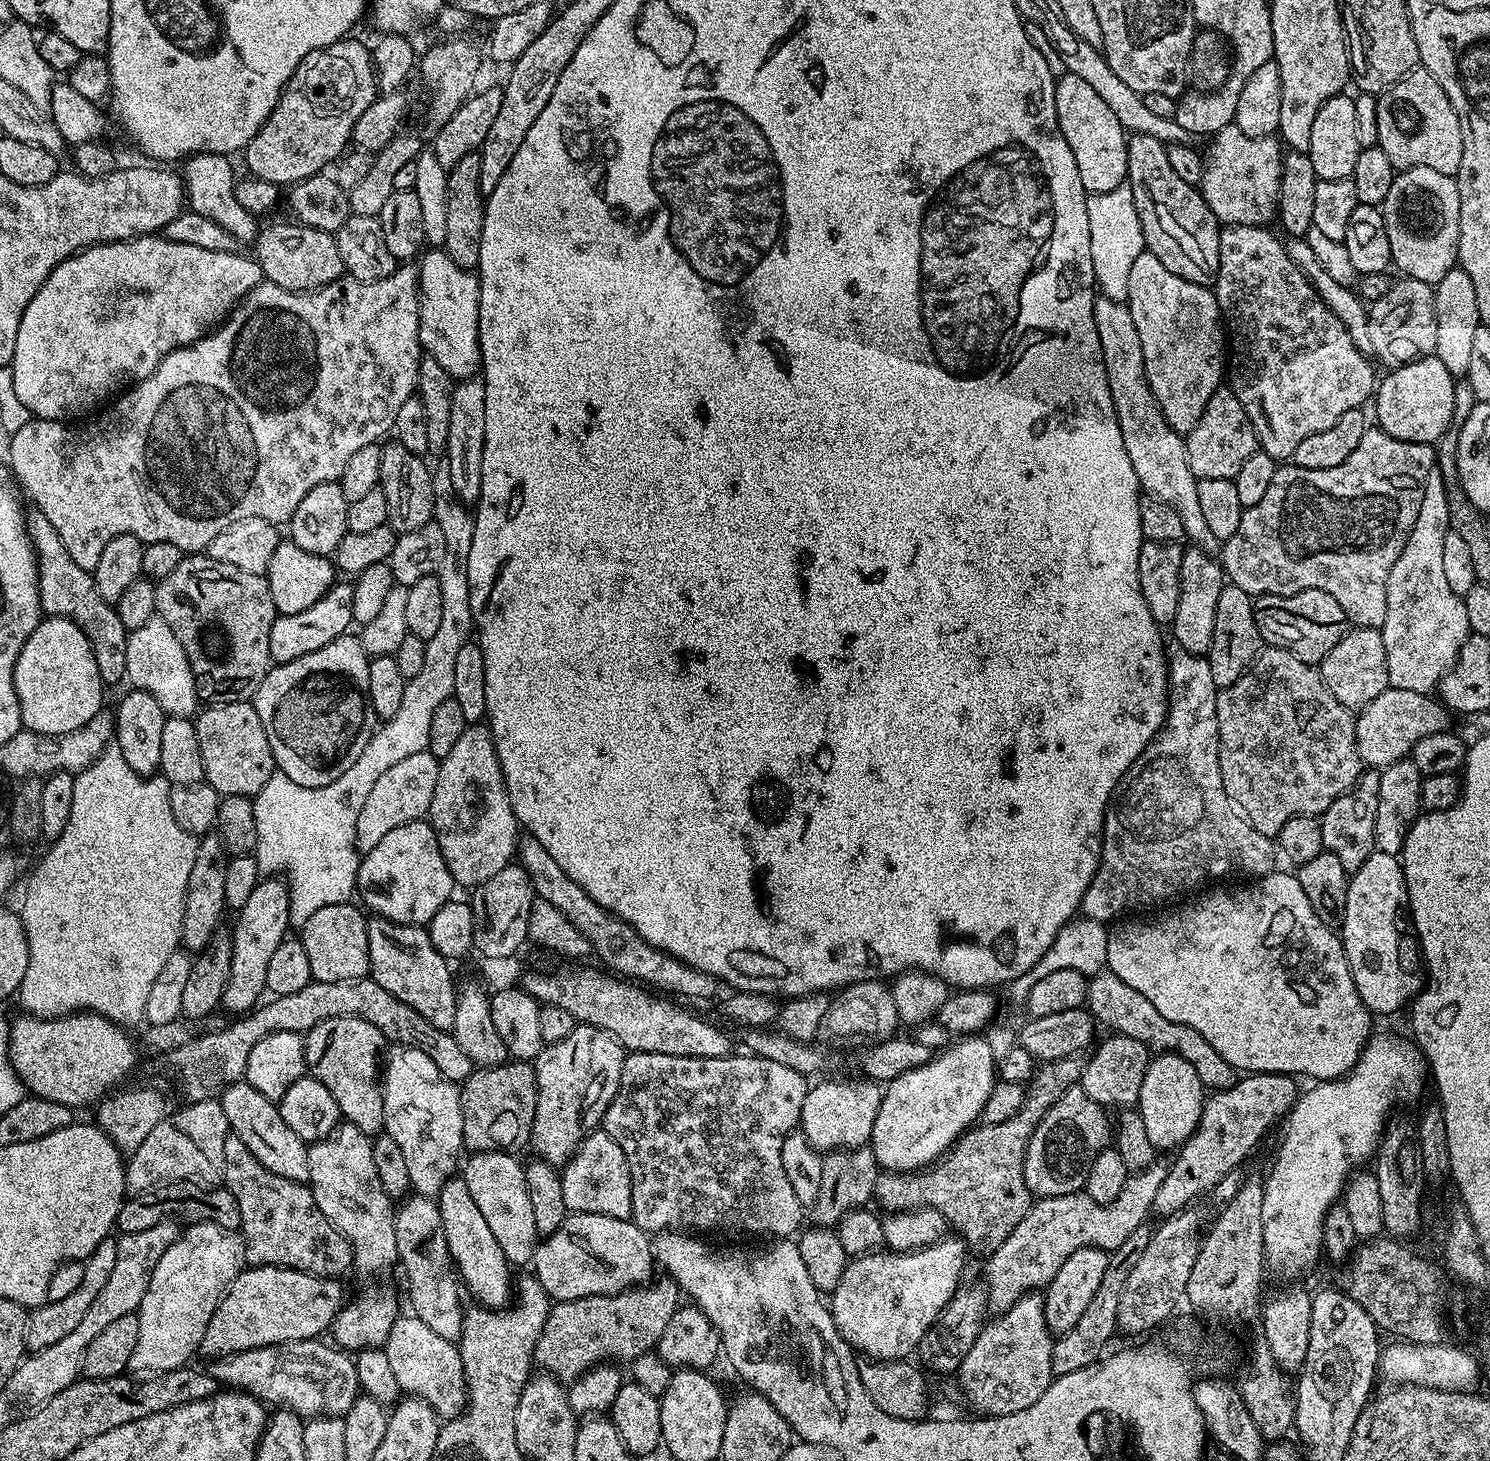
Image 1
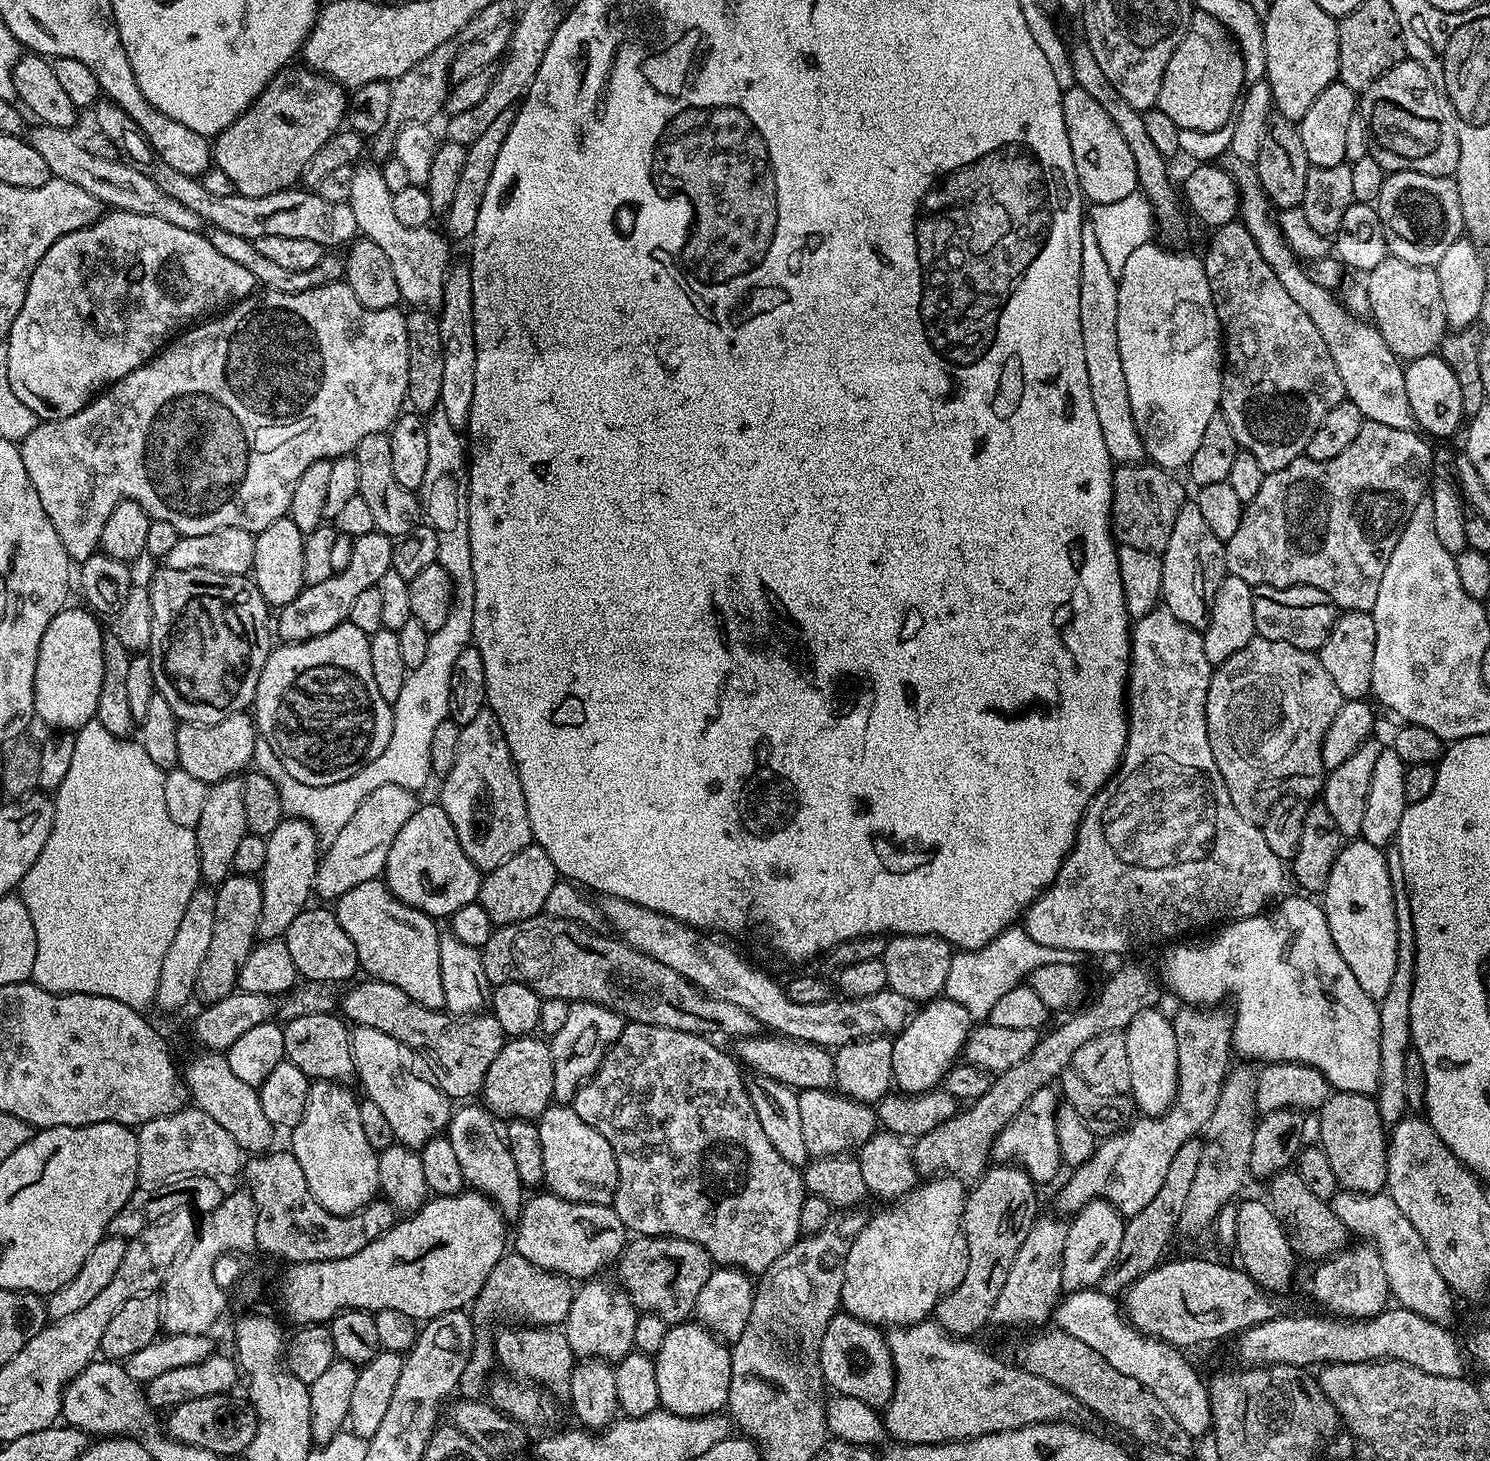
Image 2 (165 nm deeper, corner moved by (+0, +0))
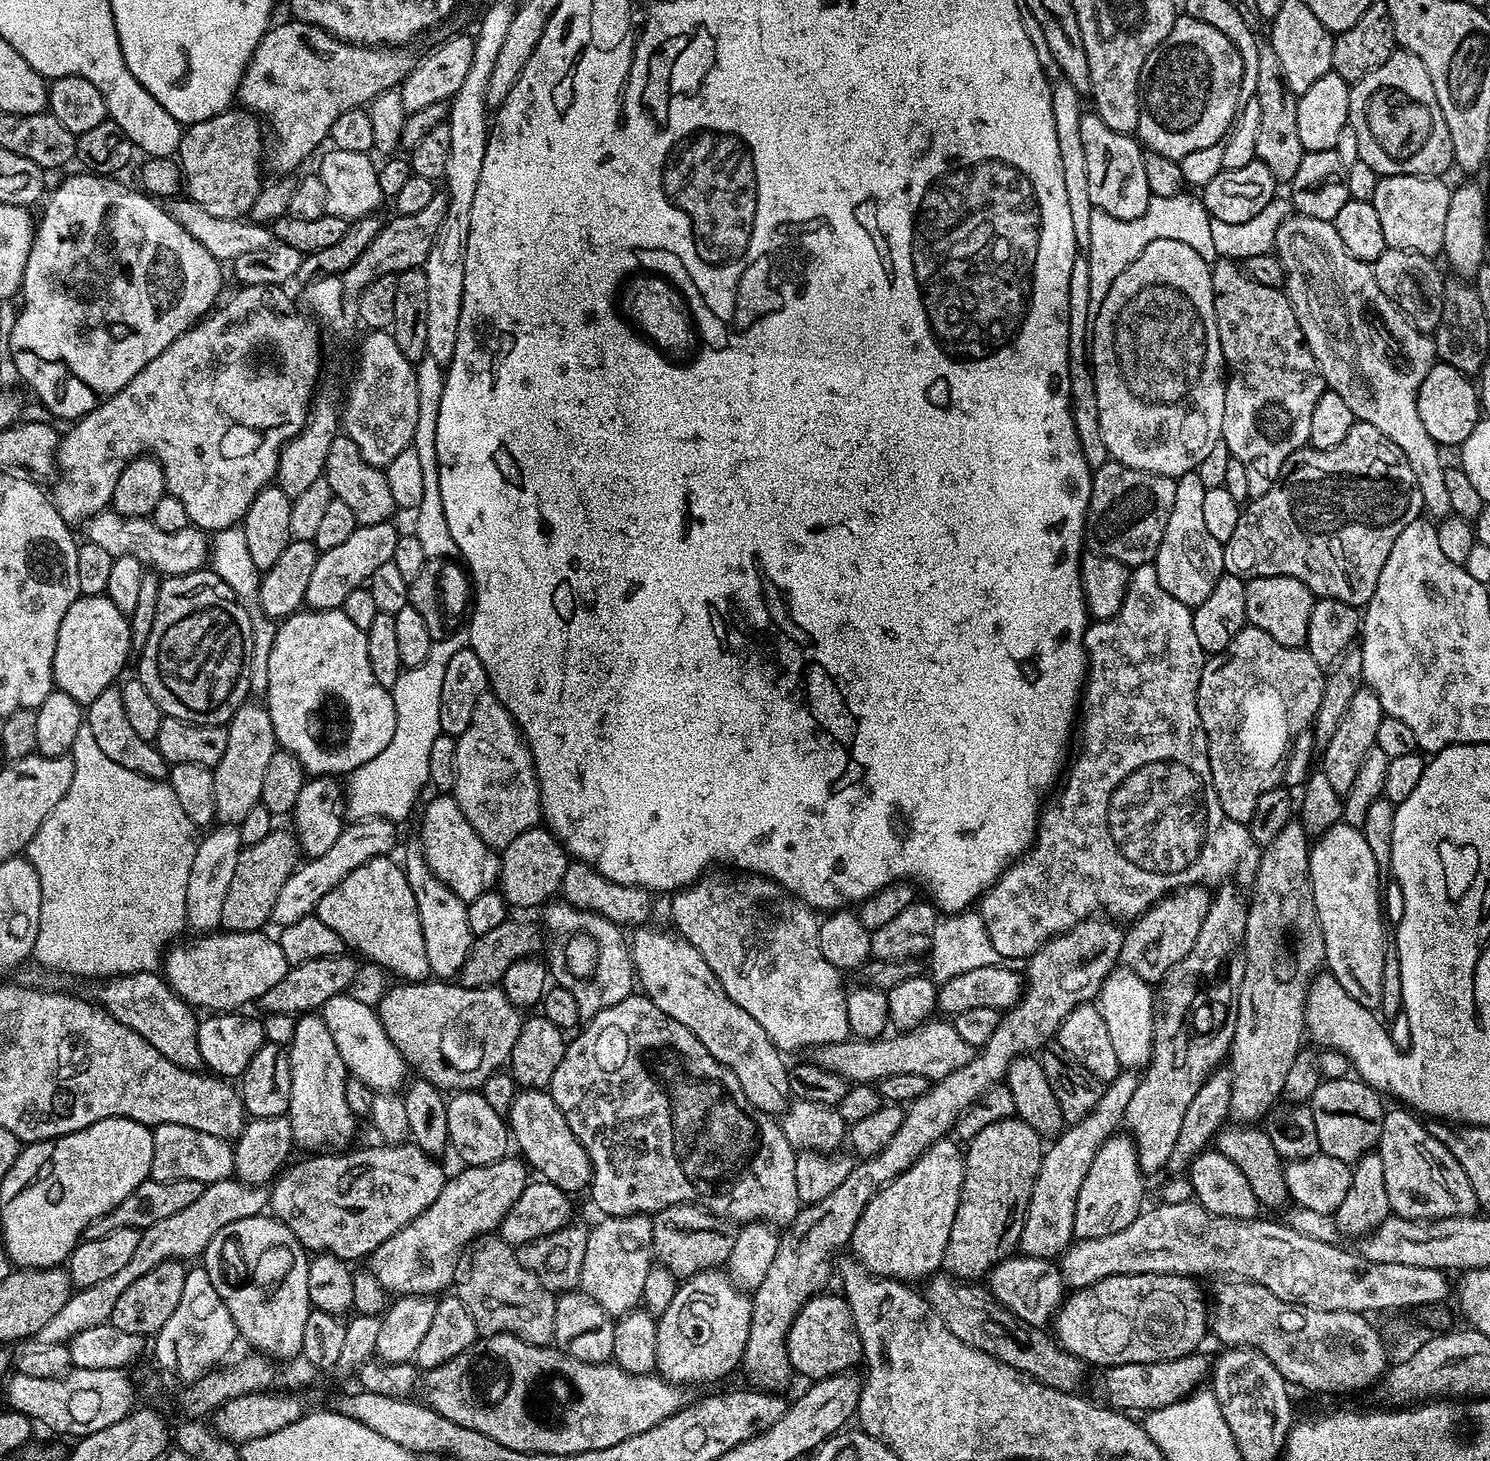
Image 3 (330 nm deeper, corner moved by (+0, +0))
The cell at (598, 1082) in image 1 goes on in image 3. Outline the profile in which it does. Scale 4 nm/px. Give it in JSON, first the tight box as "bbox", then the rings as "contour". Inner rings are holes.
{"bbox":[543,898,634,1018],"contour":[[[556,898],[543,905],[544,924],[546,929],[546,967],[551,979],[561,984],[570,994],[574,994],[578,1002],[578,1014],[581,1018],[597,1016],[602,1010],[610,1006],[618,1006],[618,1002],[625,1000],[634,992],[634,969],[629,941],[623,936],[621,925],[610,922],[593,912],[578,910],[572,904],[564,903],[563,899]]]}

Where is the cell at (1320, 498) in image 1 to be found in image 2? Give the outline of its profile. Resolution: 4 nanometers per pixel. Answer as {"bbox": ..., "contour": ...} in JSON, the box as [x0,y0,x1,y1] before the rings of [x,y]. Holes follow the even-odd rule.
{"bbox":[1224,420,1432,612],"contour":[[[1365,420],[1362,430],[1358,430],[1358,438],[1354,438],[1354,442],[1350,442],[1350,446],[1346,446],[1346,450],[1338,454],[1338,458],[1318,462],[1302,455],[1294,462],[1290,462],[1290,466],[1277,472],[1267,473],[1254,500],[1243,505],[1238,530],[1225,543],[1224,567],[1227,575],[1242,578],[1242,582],[1253,586],[1261,584],[1275,588],[1289,588],[1295,584],[1314,586],[1326,593],[1334,601],[1337,609],[1349,612],[1371,612],[1374,602],[1378,602],[1378,586],[1382,586],[1382,574],[1386,574],[1386,562],[1390,562],[1390,554],[1394,554],[1394,546],[1398,546],[1402,538],[1402,530],[1410,514],[1414,514],[1414,506],[1418,506],[1418,502],[1430,488],[1428,471],[1432,468],[1432,448],[1427,442],[1429,443],[1419,431],[1394,430],[1394,426],[1382,426],[1382,422]]]}

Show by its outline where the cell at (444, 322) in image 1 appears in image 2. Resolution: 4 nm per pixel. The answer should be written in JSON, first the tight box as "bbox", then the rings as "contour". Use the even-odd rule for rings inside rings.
{"bbox":[347,163,450,309],"contour":[[[361,163],[353,171],[350,198],[347,200],[354,210],[358,233],[363,239],[375,242],[386,253],[386,258],[390,258],[390,266],[394,266],[394,278],[398,282],[400,299],[405,305],[412,304],[408,306],[413,309],[439,309],[440,303],[444,301],[444,274],[450,267],[449,241],[439,231],[432,232],[431,227],[402,226],[402,222],[398,222],[394,214],[393,192],[386,190],[386,182],[382,182],[379,167],[375,163],[367,163]]]}

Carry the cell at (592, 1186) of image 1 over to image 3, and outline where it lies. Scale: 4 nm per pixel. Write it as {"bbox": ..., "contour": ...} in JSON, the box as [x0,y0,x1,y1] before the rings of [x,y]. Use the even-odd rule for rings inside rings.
{"bbox":[506,1088,592,1194],"contour":[[[526,1088],[517,1091],[514,1102],[508,1111],[506,1123],[510,1129],[510,1136],[515,1147],[516,1144],[520,1147],[521,1153],[519,1152],[519,1155],[523,1157],[533,1173],[539,1174],[548,1183],[558,1186],[563,1192],[569,1194],[580,1192],[583,1188],[585,1191],[591,1185],[592,1163],[590,1158],[586,1154],[582,1142],[578,1142],[578,1138],[574,1138],[562,1110],[558,1110],[558,1106],[554,1102],[551,1091],[538,1088]]]}

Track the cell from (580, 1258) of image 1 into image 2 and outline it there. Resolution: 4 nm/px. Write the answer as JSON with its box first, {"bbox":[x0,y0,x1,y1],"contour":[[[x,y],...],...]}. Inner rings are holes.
{"bbox":[514,1194,630,1282],"contour":[[[532,1194],[514,1224],[514,1251],[526,1262],[542,1266],[573,1282],[595,1277],[608,1263],[619,1261],[628,1247],[630,1233],[618,1218],[616,1209],[607,1204],[579,1204],[560,1196]]]}

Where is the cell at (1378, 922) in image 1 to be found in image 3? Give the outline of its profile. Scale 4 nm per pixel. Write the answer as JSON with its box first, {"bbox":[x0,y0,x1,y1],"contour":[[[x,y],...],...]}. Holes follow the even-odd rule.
{"bbox":[1308,822,1386,1010],"contour":[[[1341,822],[1330,826],[1330,830],[1326,830],[1321,836],[1315,837],[1314,843],[1309,847],[1308,857],[1310,858],[1310,886],[1314,890],[1314,906],[1316,907],[1318,922],[1322,926],[1322,934],[1324,935],[1324,959],[1327,971],[1331,972],[1333,978],[1340,983],[1342,990],[1346,990],[1346,994],[1350,998],[1354,998],[1354,1002],[1358,1002],[1365,1010],[1379,1009],[1382,1002],[1382,970],[1384,969],[1386,937],[1384,937],[1384,916],[1380,913],[1381,865],[1374,858],[1374,850],[1370,850],[1369,844],[1366,843],[1366,838],[1360,833],[1359,828]]]}

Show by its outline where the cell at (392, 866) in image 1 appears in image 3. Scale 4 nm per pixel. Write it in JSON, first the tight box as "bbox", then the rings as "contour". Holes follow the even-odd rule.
{"bbox":[418,794,500,902],"contour":[[[436,794],[433,797],[424,808],[418,837],[430,870],[466,902],[478,898],[478,894],[493,891],[500,879],[500,852],[478,838],[474,826],[466,822],[466,814],[462,814],[455,795]]]}

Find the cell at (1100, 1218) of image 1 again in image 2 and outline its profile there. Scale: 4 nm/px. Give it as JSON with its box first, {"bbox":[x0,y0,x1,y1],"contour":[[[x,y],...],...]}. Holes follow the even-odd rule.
{"bbox":[1055,1006,1234,1218],"contour":[[[1180,1006],[1176,1016],[1171,1017],[1174,1026],[1174,1038],[1178,1042],[1178,1086],[1176,1098],[1167,1112],[1161,1116],[1141,1115],[1133,1119],[1132,1123],[1122,1132],[1115,1132],[1113,1136],[1101,1139],[1094,1153],[1085,1164],[1079,1165],[1076,1172],[1060,1188],[1056,1196],[1055,1211],[1060,1214],[1074,1214],[1091,1200],[1104,1200],[1113,1204],[1121,1216],[1127,1218],[1138,1214],[1144,1209],[1154,1194],[1162,1187],[1166,1179],[1166,1169],[1170,1166],[1170,1158],[1188,1140],[1195,1140],[1203,1133],[1206,1122],[1210,1122],[1210,1114],[1214,1114],[1214,1106],[1218,1106],[1218,1094],[1222,1094],[1224,1079],[1228,1077],[1230,1063],[1228,1059],[1234,1056],[1232,1047],[1232,1022],[1234,1016],[1224,1006]]]}

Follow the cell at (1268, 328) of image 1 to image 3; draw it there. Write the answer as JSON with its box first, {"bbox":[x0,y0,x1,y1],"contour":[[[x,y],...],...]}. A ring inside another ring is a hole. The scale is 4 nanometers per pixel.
{"bbox":[1211,259,1326,499],"contour":[[[1217,259],[1211,265],[1212,269],[1212,289],[1214,290],[1214,314],[1216,315],[1216,325],[1218,326],[1218,338],[1222,342],[1222,354],[1226,365],[1226,383],[1224,393],[1226,394],[1226,410],[1222,414],[1222,443],[1228,448],[1228,455],[1231,459],[1242,462],[1246,466],[1247,487],[1249,499],[1262,497],[1274,486],[1274,482],[1280,477],[1282,466],[1290,454],[1297,452],[1299,448],[1305,447],[1310,438],[1310,417],[1314,414],[1314,405],[1318,398],[1326,391],[1324,376],[1316,369],[1316,360],[1312,357],[1312,351],[1308,349],[1308,343],[1304,341],[1302,330],[1298,326],[1298,318],[1292,309],[1292,303],[1281,289],[1264,286],[1260,282],[1251,279],[1244,271],[1243,267],[1235,260]]]}

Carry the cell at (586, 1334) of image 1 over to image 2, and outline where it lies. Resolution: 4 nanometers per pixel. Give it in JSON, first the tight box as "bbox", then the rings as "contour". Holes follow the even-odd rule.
{"bbox":[619,1236,712,1326],"contour":[[[636,1236],[629,1239],[619,1261],[623,1289],[641,1313],[658,1314],[669,1326],[685,1323],[695,1313],[698,1290],[710,1278],[712,1256],[698,1242],[677,1236]]]}

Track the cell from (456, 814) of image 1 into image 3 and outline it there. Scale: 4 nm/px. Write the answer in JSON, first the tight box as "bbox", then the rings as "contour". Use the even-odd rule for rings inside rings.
{"bbox":[454,690,541,850],"contour":[[[491,690],[478,698],[474,705],[474,714],[470,717],[470,726],[461,736],[455,737],[457,748],[457,778],[454,795],[462,814],[466,814],[466,822],[474,826],[474,831],[486,846],[502,850],[518,838],[526,830],[537,827],[541,823],[540,787],[536,781],[536,767],[532,761],[532,751],[524,740],[520,728],[514,718],[502,706]]]}

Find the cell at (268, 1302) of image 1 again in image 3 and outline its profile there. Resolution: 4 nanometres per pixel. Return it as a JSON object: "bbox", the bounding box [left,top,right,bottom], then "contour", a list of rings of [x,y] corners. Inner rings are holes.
{"bbox":[370,1154,530,1297],"contour":[[[512,1154],[492,1164],[474,1164],[461,1169],[457,1176],[449,1175],[445,1179],[442,1194],[434,1198],[434,1206],[422,1210],[414,1222],[386,1238],[386,1242],[372,1252],[370,1270],[385,1293],[394,1292],[397,1297],[435,1297],[443,1293],[443,1288],[455,1281],[456,1265],[469,1245],[499,1229],[504,1215],[522,1198],[522,1190],[526,1190],[530,1182],[527,1163]]]}

